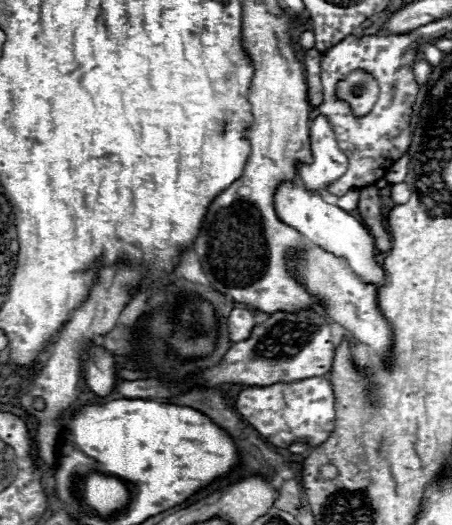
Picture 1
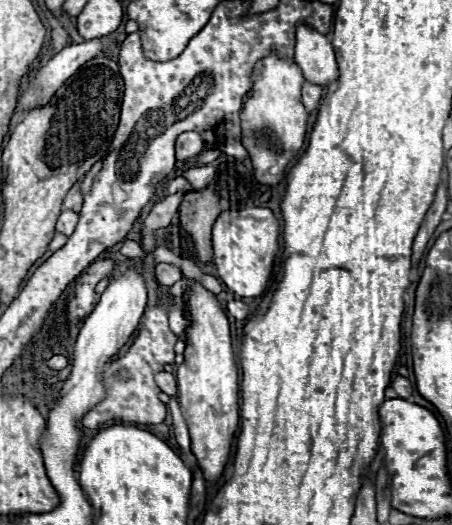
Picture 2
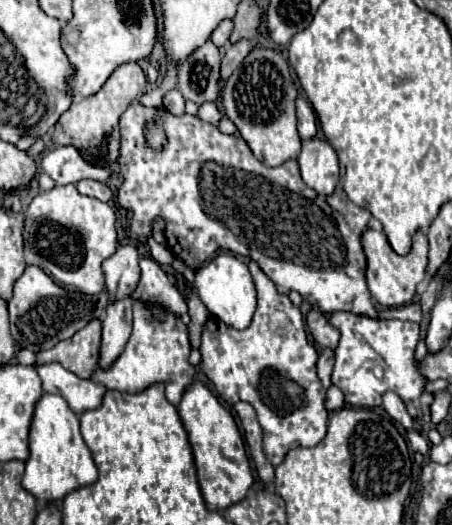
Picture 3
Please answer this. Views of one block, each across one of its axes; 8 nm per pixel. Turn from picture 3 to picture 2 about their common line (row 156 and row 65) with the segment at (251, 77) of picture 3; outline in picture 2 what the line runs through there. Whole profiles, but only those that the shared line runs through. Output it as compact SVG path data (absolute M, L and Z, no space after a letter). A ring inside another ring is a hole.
M276 54L260 60L252 72L254 88L244 96L240 112L242 122L242 144L250 154L254 176L260 184L276 186L286 174L288 164L298 156L304 138L308 114L302 104L302 72L296 64L288 64Z

